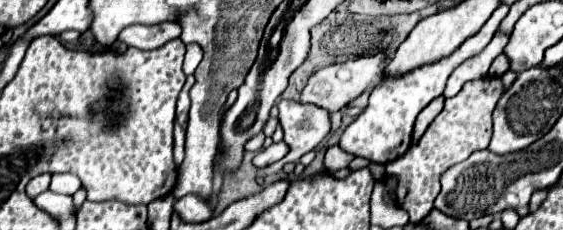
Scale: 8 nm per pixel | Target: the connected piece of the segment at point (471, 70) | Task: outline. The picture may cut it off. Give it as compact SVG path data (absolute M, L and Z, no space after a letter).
M496 33L494 39L492 39L492 43L486 45L486 49L484 49L482 53L474 55L472 59L468 59L468 61L464 61L460 67L456 67L454 73L452 73L450 79L448 79L444 97L456 95L456 93L462 89L462 85L464 85L466 81L486 77L486 75L488 75L488 69L490 69L490 63L494 61L496 55L502 53L502 49L504 49L506 43L508 43L508 35Z

